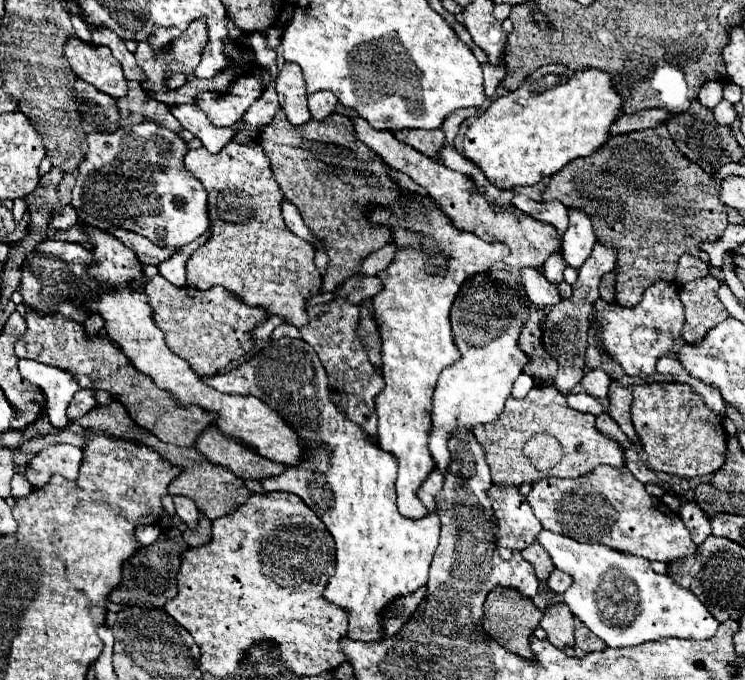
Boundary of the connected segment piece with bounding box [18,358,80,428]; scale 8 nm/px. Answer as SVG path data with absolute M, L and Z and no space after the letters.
M28 358L18 362L18 370L24 380L40 386L40 390L46 394L46 414L50 422L58 428L68 426L66 410L76 390L80 390L72 374L54 366L46 366L36 360L28 360Z

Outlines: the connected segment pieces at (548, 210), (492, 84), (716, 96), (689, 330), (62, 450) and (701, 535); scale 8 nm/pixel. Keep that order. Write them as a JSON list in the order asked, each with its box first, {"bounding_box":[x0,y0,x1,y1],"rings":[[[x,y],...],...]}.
[{"bounding_box":[514,196,568,236],"rings":[[[514,196],[514,206],[518,210],[522,210],[524,214],[532,216],[532,218],[540,218],[542,222],[548,222],[552,226],[556,226],[558,234],[562,236],[562,232],[568,228],[568,212],[566,206],[562,206],[560,200],[552,200],[552,202],[534,202],[528,196]]]},{"bounding_box":[482,56,506,96],"rings":[[[502,56],[502,62],[500,64],[486,62],[482,68],[484,68],[484,90],[486,90],[486,96],[494,96],[496,88],[500,86],[500,82],[504,80],[504,74],[506,74],[504,56]]]},{"bounding_box":[698,80,724,108],"rings":[[[706,80],[704,86],[700,88],[698,100],[700,100],[704,106],[714,108],[714,106],[722,100],[722,88],[724,88],[724,82],[720,82],[720,80]]]},{"bounding_box":[680,276,728,342],"rings":[[[710,276],[684,284],[684,294],[680,294],[680,298],[686,310],[686,324],[682,334],[688,342],[700,342],[700,338],[710,328],[728,318],[728,312],[716,294],[716,280]]]},{"bounding_box":[26,444,82,488],"rings":[[[64,444],[64,446],[50,446],[38,454],[32,454],[32,464],[26,466],[26,478],[34,484],[34,488],[46,486],[54,474],[60,474],[68,480],[78,476],[78,468],[82,462],[82,450]]]},{"bounding_box":[680,502,710,544],"rings":[[[688,502],[680,508],[680,518],[686,524],[686,528],[690,530],[692,538],[696,544],[702,544],[706,536],[710,536],[710,524],[708,524],[708,516],[696,506],[696,502]]]}]

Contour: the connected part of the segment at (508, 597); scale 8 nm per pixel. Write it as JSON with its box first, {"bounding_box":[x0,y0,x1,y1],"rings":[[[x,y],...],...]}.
{"bounding_box":[484,586,542,658],"rings":[[[496,586],[484,602],[484,630],[502,646],[506,646],[506,650],[520,654],[524,658],[530,658],[530,636],[534,632],[534,628],[540,624],[542,612],[532,604],[530,598],[522,596],[518,590],[512,588],[504,588],[504,586]]]}

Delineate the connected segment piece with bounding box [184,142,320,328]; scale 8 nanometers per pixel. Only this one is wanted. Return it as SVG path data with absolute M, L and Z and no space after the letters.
M228 142L218 154L210 154L204 146L194 148L184 158L186 168L202 182L208 192L208 214L210 214L210 238L204 246L200 246L190 260L186 262L186 284L198 290L208 290L214 284L224 286L232 292L240 302L248 306L262 306L268 314L278 314L294 324L296 328L308 324L308 316L304 312L304 302L318 294L320 280L318 270L314 266L316 248L296 236L282 220L280 200L284 198L276 180L272 178L270 162L260 150L258 144L244 146L238 142Z

